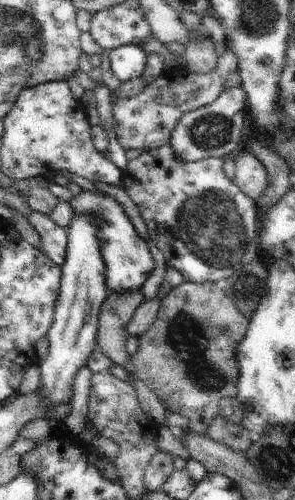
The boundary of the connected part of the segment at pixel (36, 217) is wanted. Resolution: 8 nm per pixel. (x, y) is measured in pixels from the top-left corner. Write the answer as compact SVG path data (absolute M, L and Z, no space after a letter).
M31 209L27 220L40 236L40 250L60 267L64 263L68 245L68 232L60 227L49 215Z

